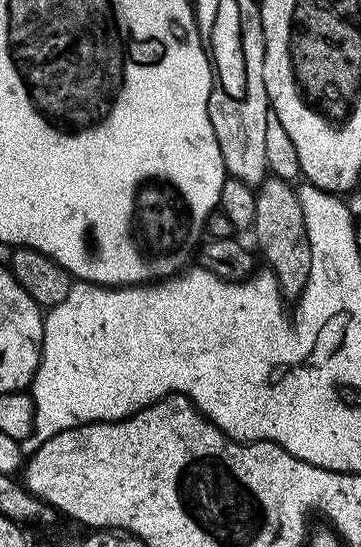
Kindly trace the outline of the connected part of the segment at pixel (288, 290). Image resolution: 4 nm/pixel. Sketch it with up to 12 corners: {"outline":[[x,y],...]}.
{"outline":[[261,180],[253,234],[279,292],[309,283],[311,244],[296,190]]}

